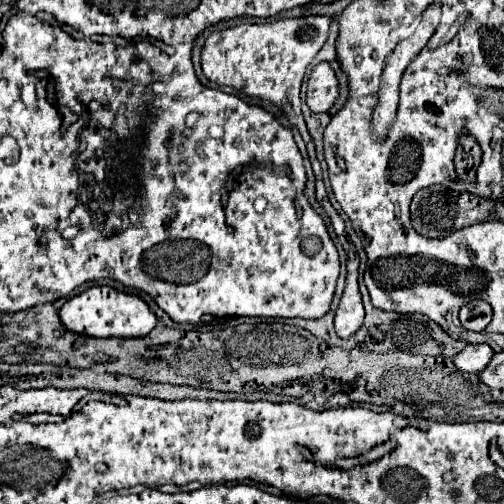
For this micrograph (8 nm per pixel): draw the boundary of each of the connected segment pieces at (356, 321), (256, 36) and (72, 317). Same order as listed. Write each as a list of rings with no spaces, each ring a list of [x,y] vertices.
[[[346,280],[342,300],[336,310],[336,332],[340,338],[350,338],[364,322],[364,306],[358,292],[358,280]]]
[[[300,16],[282,18],[266,24],[228,26],[214,30],[202,46],[202,72],[208,80],[244,90],[248,96],[258,96],[280,108],[290,108],[290,124],[298,126],[306,146],[314,144],[300,110],[300,86],[310,60],[320,52],[330,34],[330,16]]]
[[[92,286],[82,294],[72,296],[60,308],[60,318],[66,330],[94,338],[108,338],[108,336],[140,338],[146,336],[156,326],[156,314],[148,308],[148,304],[140,296],[120,292],[112,286]]]

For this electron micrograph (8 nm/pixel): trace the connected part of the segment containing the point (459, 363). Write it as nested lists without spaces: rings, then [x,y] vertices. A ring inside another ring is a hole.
[[[468,344],[452,358],[452,362],[462,372],[480,372],[480,368],[484,368],[492,356],[494,350],[488,344]]]

